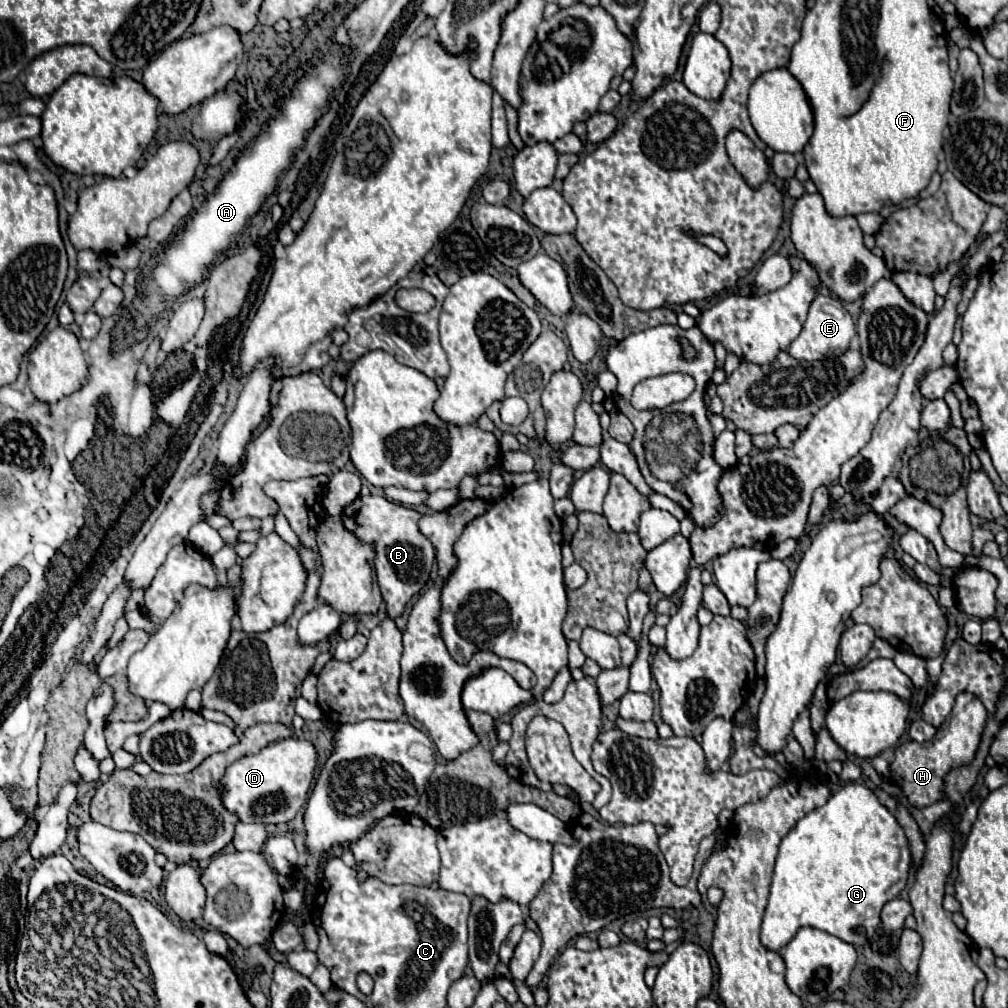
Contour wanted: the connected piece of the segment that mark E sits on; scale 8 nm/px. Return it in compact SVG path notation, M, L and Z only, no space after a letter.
M817 294L809 306L809 314L807 314L807 320L801 328L801 334L789 344L787 352L793 358L803 360L803 362L813 362L813 360L821 360L821 358L835 358L835 356L841 356L849 348L853 338L855 338L855 322L849 316L849 312L843 308L843 304L833 296Z

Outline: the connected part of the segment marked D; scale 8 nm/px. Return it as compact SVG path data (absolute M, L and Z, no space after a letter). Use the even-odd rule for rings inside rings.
M295 738L277 740L257 754L243 756L227 766L221 778L223 806L243 824L285 824L295 818L309 796L315 762L315 746L307 740Z

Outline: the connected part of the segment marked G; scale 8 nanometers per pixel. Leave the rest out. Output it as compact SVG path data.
M855 782L843 784L831 794L825 806L815 808L807 814L807 818L801 818L787 834L787 840L783 838L779 844L771 896L761 926L761 944L767 950L779 952L793 940L799 928L811 926L837 936L847 944L865 946L879 926L879 912L885 902L897 898L905 888L909 868L909 842L895 816L883 804L879 804L877 796L867 786Z

